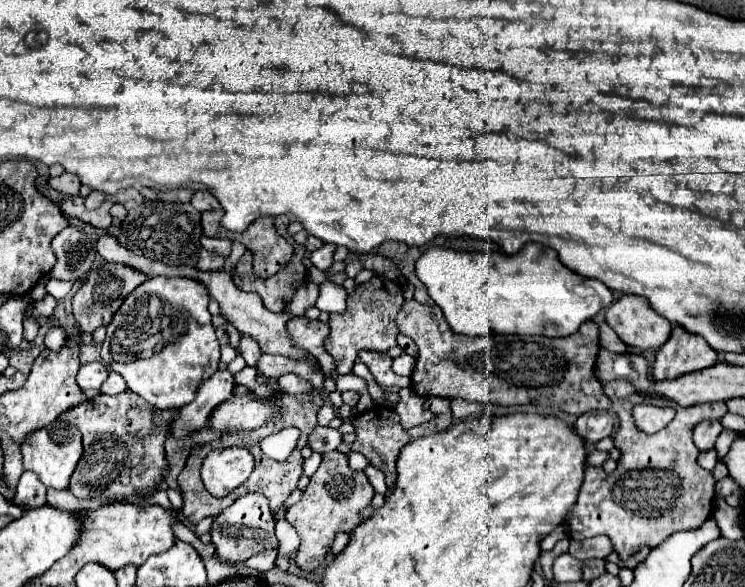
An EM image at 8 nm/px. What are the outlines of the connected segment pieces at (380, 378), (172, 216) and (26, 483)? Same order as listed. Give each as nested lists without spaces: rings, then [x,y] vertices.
[[[360,351],[358,359],[370,369],[370,373],[374,375],[376,383],[380,387],[388,387],[388,389],[402,389],[406,385],[410,385],[410,379],[402,379],[392,371],[392,357],[388,353],[378,353],[378,351]]]
[[[144,201],[142,205],[128,211],[126,219],[120,225],[118,241],[134,251],[136,255],[144,255],[166,265],[186,263],[200,271],[220,271],[224,269],[224,257],[206,251],[204,247],[198,249],[202,237],[200,229],[200,213],[190,203],[178,201]]]
[[[32,471],[22,473],[22,477],[18,481],[14,503],[18,507],[22,507],[24,511],[36,509],[46,503],[46,485],[38,479],[36,473],[32,473]]]

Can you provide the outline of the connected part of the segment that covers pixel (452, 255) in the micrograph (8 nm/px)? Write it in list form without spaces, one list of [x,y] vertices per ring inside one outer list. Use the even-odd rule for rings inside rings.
[[[536,242],[524,245],[516,255],[432,247],[418,259],[416,275],[428,287],[434,303],[444,311],[452,331],[469,336],[566,337],[576,333],[584,321],[592,319],[614,299],[604,283],[568,271],[555,250]]]

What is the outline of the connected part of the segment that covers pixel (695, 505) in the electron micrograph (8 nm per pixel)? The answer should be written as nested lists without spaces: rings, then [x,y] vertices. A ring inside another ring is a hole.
[[[626,381],[606,383],[604,393],[612,399],[614,411],[620,417],[620,429],[614,433],[614,445],[622,451],[622,457],[612,473],[606,473],[604,469],[586,469],[578,501],[568,517],[568,527],[574,541],[610,535],[616,553],[622,561],[626,561],[640,547],[658,547],[670,535],[696,529],[710,517],[716,481],[710,471],[704,471],[696,463],[700,451],[692,445],[692,431],[700,421],[722,417],[726,413],[726,405],[704,403],[682,409],[680,405],[666,403],[660,397],[640,395]],[[640,403],[656,407],[664,407],[666,403],[676,411],[676,417],[662,431],[648,435],[634,425],[632,409]]]

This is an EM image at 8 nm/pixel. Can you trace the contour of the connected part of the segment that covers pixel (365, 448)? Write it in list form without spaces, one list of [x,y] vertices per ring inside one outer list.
[[[374,405],[370,411],[356,415],[354,427],[356,427],[356,441],[352,443],[352,451],[360,451],[374,467],[378,467],[378,469],[384,471],[388,489],[392,489],[392,487],[394,487],[394,481],[396,481],[396,459],[398,459],[400,449],[402,449],[404,445],[408,445],[410,441],[414,441],[414,439],[418,439],[418,437],[430,433],[428,423],[418,425],[418,427],[414,427],[414,429],[404,429],[404,427],[400,425],[400,421],[396,419],[394,409],[390,409],[390,407],[386,407],[386,405]]]

